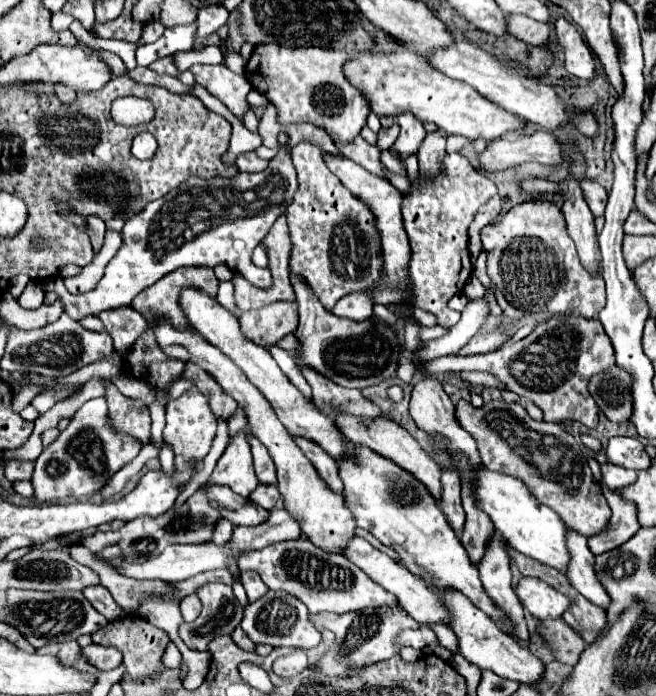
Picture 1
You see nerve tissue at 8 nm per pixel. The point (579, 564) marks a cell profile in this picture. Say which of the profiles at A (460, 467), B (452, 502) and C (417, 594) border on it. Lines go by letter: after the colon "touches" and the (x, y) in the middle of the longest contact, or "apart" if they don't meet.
A: touches (566, 549)
B: apart
C: apart

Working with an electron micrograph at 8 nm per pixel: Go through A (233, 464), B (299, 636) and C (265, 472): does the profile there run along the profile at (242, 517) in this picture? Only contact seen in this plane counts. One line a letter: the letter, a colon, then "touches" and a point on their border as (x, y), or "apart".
A: touches (230, 487)
B: apart
C: apart

